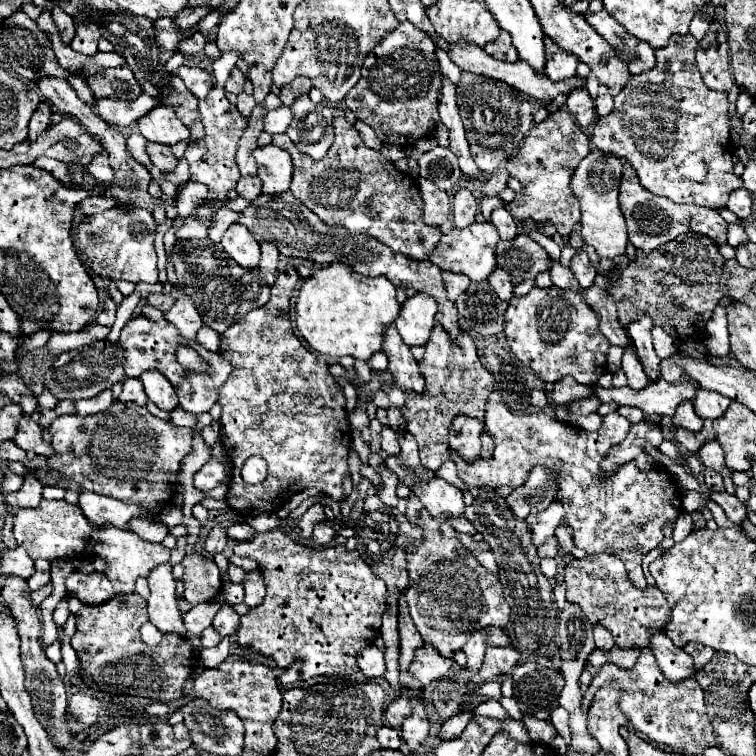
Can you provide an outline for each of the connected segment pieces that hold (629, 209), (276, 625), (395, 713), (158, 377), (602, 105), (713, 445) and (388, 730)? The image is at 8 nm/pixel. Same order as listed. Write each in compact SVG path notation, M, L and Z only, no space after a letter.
M626 167L624 175L622 175L620 209L622 209L626 225L628 225L630 243L636 249L642 249L644 253L654 251L656 247L676 239L680 233L686 233L686 231L708 235L716 243L726 243L726 221L720 217L720 213L716 209L704 209L698 205L678 205L664 197L656 197L654 193L648 193L640 185L632 167Z
M278 529L256 533L252 539L236 543L232 551L240 557L256 559L266 581L264 601L240 617L240 629L236 633L236 641L240 645L272 657L278 667L288 667L296 657L300 657L304 661L300 673L302 679L310 679L314 675L352 677L354 673L358 673L356 655L360 653L360 649L376 641L382 613L386 609L386 583L376 577L372 569L366 569L366 561L358 551L352 553L344 545L312 549L296 543L292 537Z
M404 689L400 693L400 697L396 701L392 701L386 709L386 721L392 727L400 727L402 721L412 713L412 697L408 693L408 689Z
M148 371L140 377L140 381L144 383L144 391L148 395L148 399L164 409L164 411L172 411L174 407L178 407L178 397L176 397L176 391L172 389L170 381L162 375L162 373L156 373L156 371Z
M600 85L598 99L596 99L596 109L598 109L598 115L600 115L600 117L608 115L608 113L614 109L614 105L612 105L612 97L610 97L610 93L608 93L608 89L606 89L604 85Z
M708 441L706 445L702 445L702 449L698 451L698 457L700 457L700 461L702 461L708 469L712 469L712 471L716 471L716 473L722 473L722 469L726 467L724 451L722 451L722 447L720 447L716 441Z
M388 725L380 727L378 733L376 733L376 737L378 737L380 745L382 745L382 747L388 747L388 749L400 749L400 745L402 745L402 739L400 739L398 729L392 729L392 727L388 727Z

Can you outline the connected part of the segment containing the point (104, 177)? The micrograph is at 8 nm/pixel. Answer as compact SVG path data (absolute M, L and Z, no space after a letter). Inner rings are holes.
M100 151L94 157L94 161L88 165L88 171L100 181L112 181L114 179L114 169L110 167L110 155L106 151Z

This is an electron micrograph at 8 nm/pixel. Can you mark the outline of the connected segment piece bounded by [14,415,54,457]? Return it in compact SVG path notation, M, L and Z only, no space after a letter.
M24 415L24 417L20 419L20 425L18 425L18 433L16 433L16 437L14 437L14 443L16 443L18 447L22 447L24 451L34 451L36 455L52 457L52 453L54 453L52 443L44 441L40 425L34 423L28 415Z

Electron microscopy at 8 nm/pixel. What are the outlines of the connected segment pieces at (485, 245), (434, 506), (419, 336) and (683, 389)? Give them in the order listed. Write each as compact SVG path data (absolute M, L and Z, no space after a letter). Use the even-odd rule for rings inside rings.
M474 223L466 229L452 229L450 233L442 235L442 239L436 245L430 261L434 265L438 265L442 271L468 275L472 281L486 281L488 275L496 269L494 247L496 247L498 239L500 239L498 231L492 223Z
M434 477L430 483L416 483L412 491L420 497L432 517L438 517L440 513L450 513L452 517L464 515L462 491L440 477Z
M414 293L406 299L396 319L396 329L406 345L426 345L434 327L436 301L430 295Z
M664 379L652 381L648 387L634 391L630 387L610 387L604 389L600 385L592 385L592 395L600 399L600 403L618 403L618 405L630 405L642 409L646 415L666 415L672 417L676 407L694 397L694 385L684 383L666 383Z

